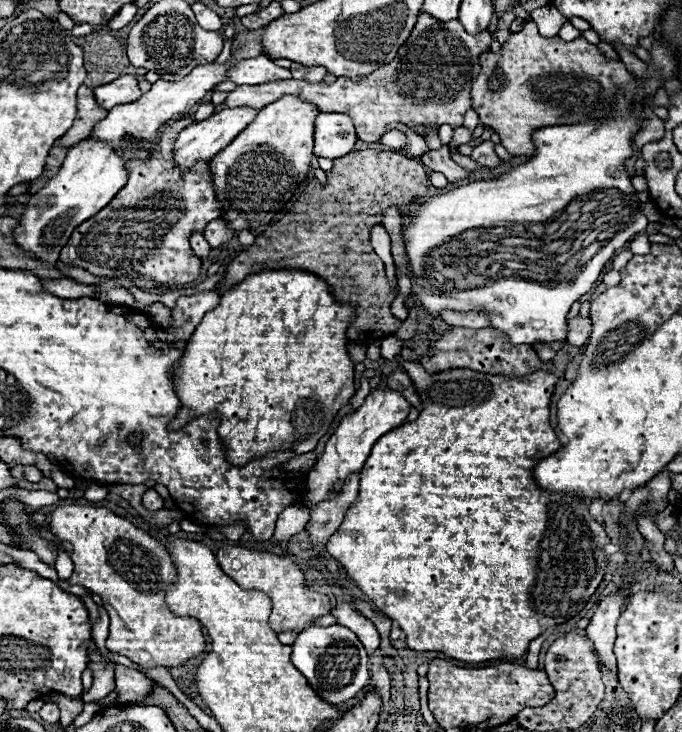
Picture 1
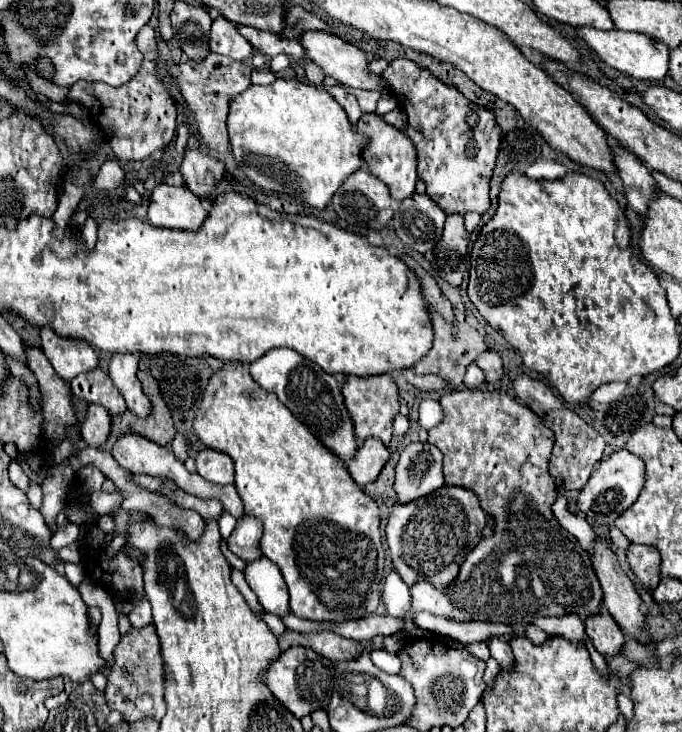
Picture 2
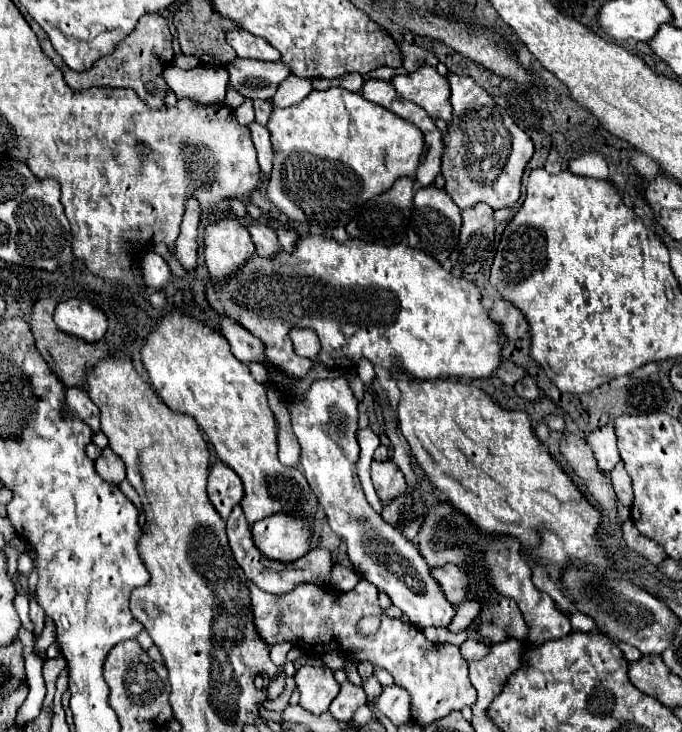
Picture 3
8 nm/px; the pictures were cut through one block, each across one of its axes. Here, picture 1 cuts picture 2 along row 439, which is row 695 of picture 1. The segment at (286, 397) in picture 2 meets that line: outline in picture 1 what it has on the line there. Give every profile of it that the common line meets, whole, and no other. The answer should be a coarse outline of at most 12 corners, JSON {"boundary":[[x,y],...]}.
{"boundary":[[308,626],[292,662],[328,704],[370,680],[362,642],[346,626]]}

